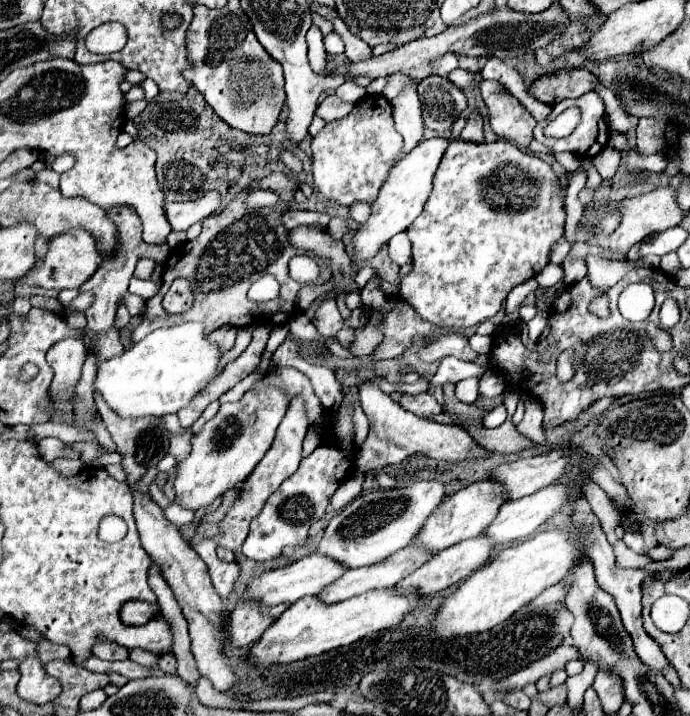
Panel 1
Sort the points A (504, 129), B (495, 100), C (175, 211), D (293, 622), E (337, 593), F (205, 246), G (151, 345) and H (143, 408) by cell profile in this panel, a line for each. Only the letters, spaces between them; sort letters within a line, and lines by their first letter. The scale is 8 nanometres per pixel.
A B
C
D
E
F
G H

